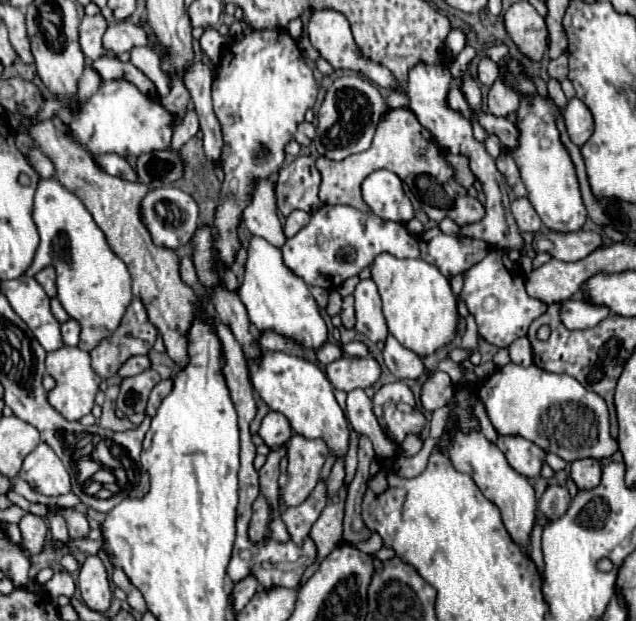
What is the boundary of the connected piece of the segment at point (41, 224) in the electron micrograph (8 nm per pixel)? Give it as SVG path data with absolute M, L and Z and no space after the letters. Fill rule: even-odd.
M40 179L34 197L34 223L40 233L40 245L26 273L36 275L44 267L54 267L58 301L66 313L82 327L78 347L92 351L102 339L118 329L130 301L130 273L124 261L110 249L106 235L94 223L82 201L62 187L56 179Z

